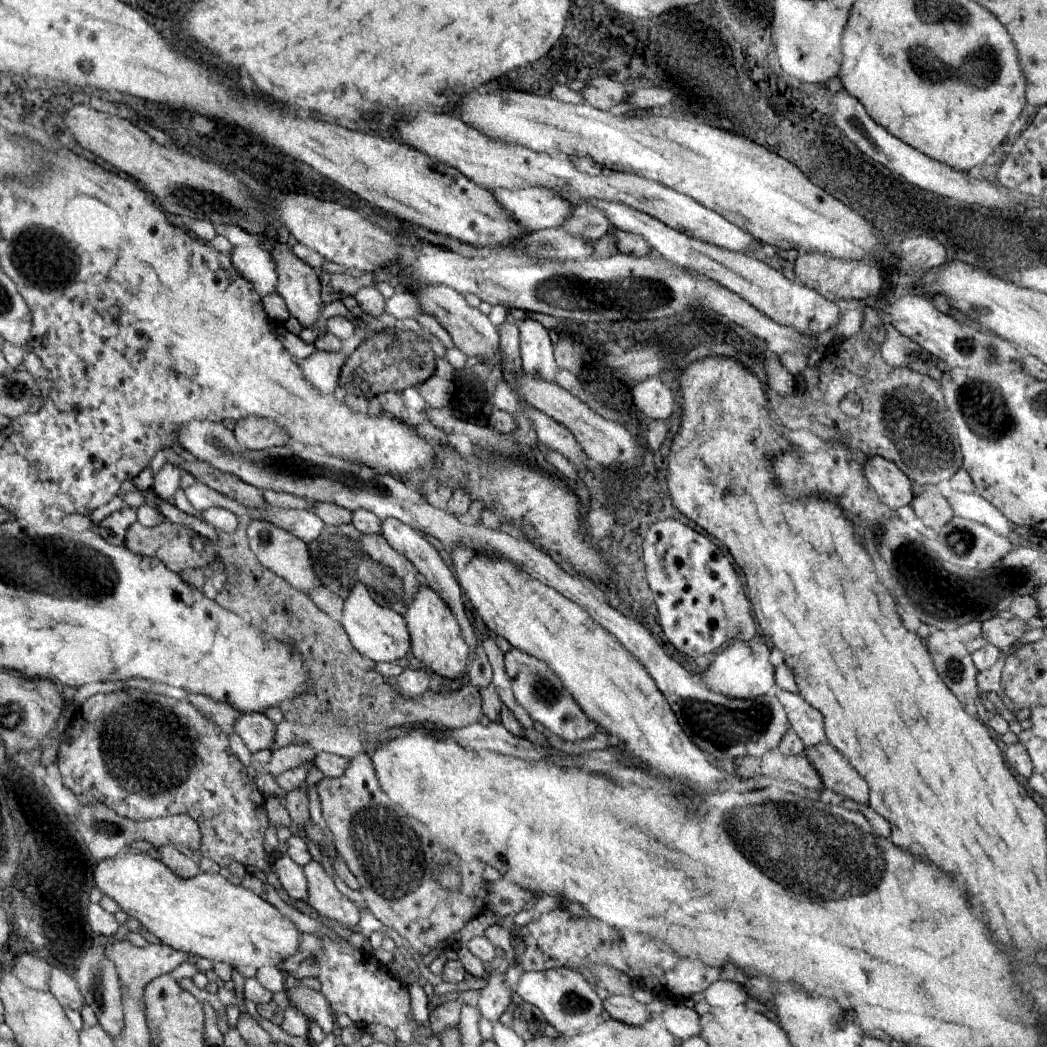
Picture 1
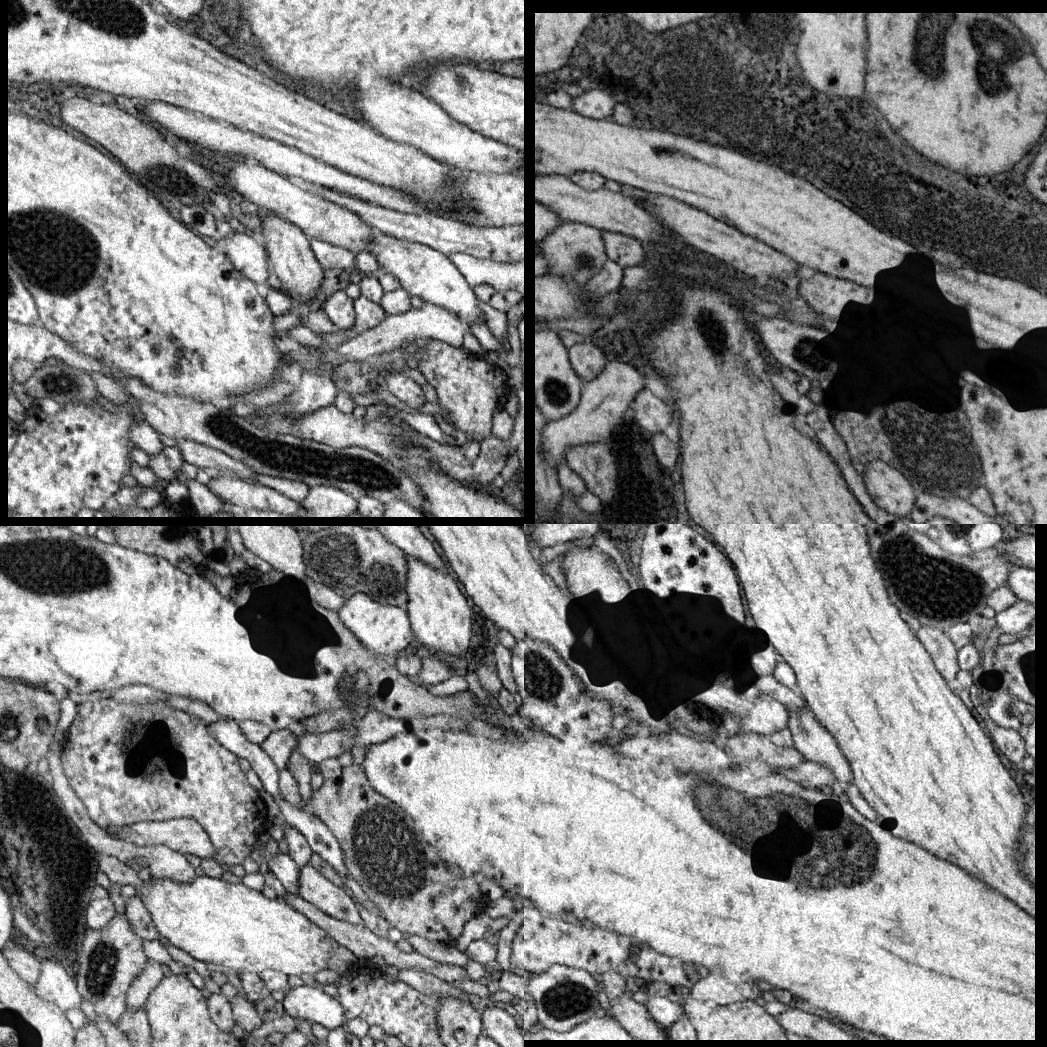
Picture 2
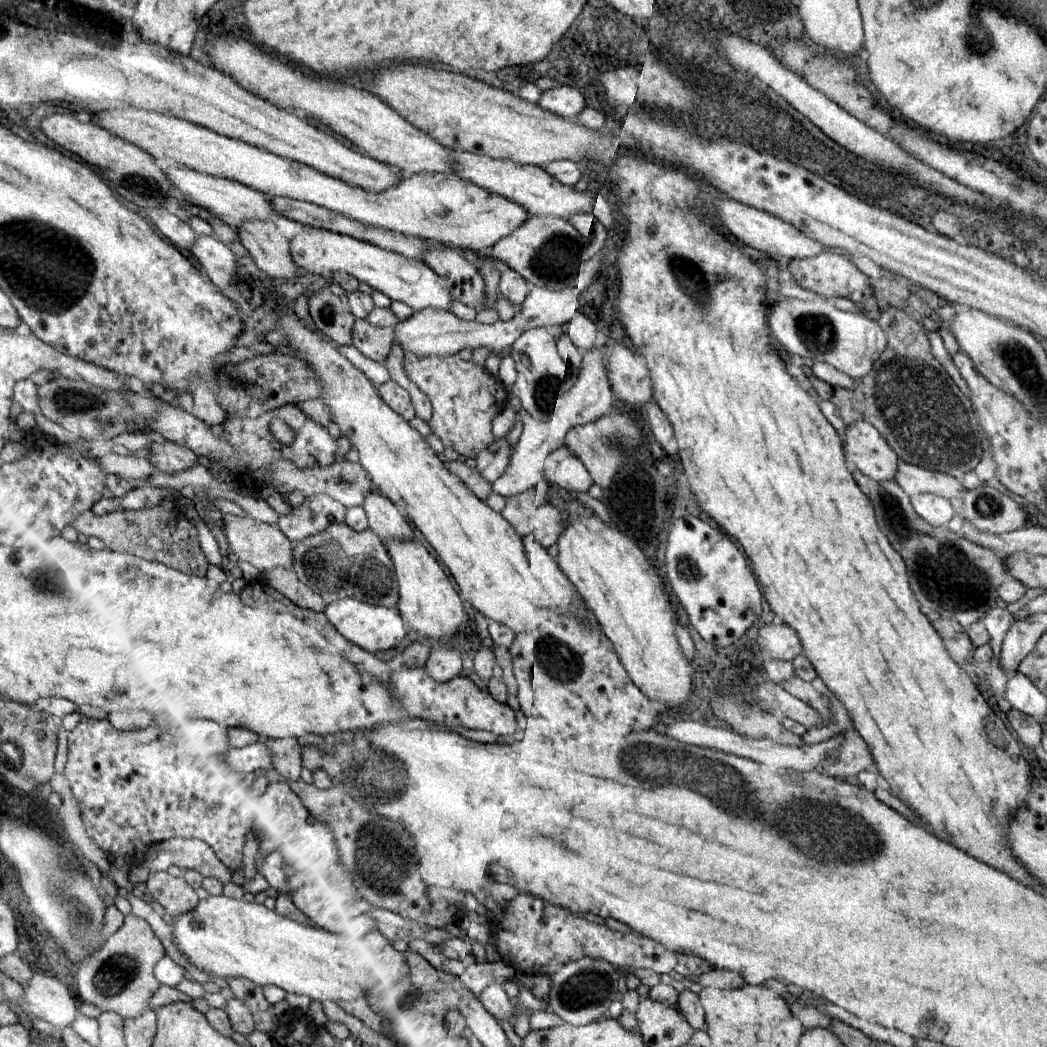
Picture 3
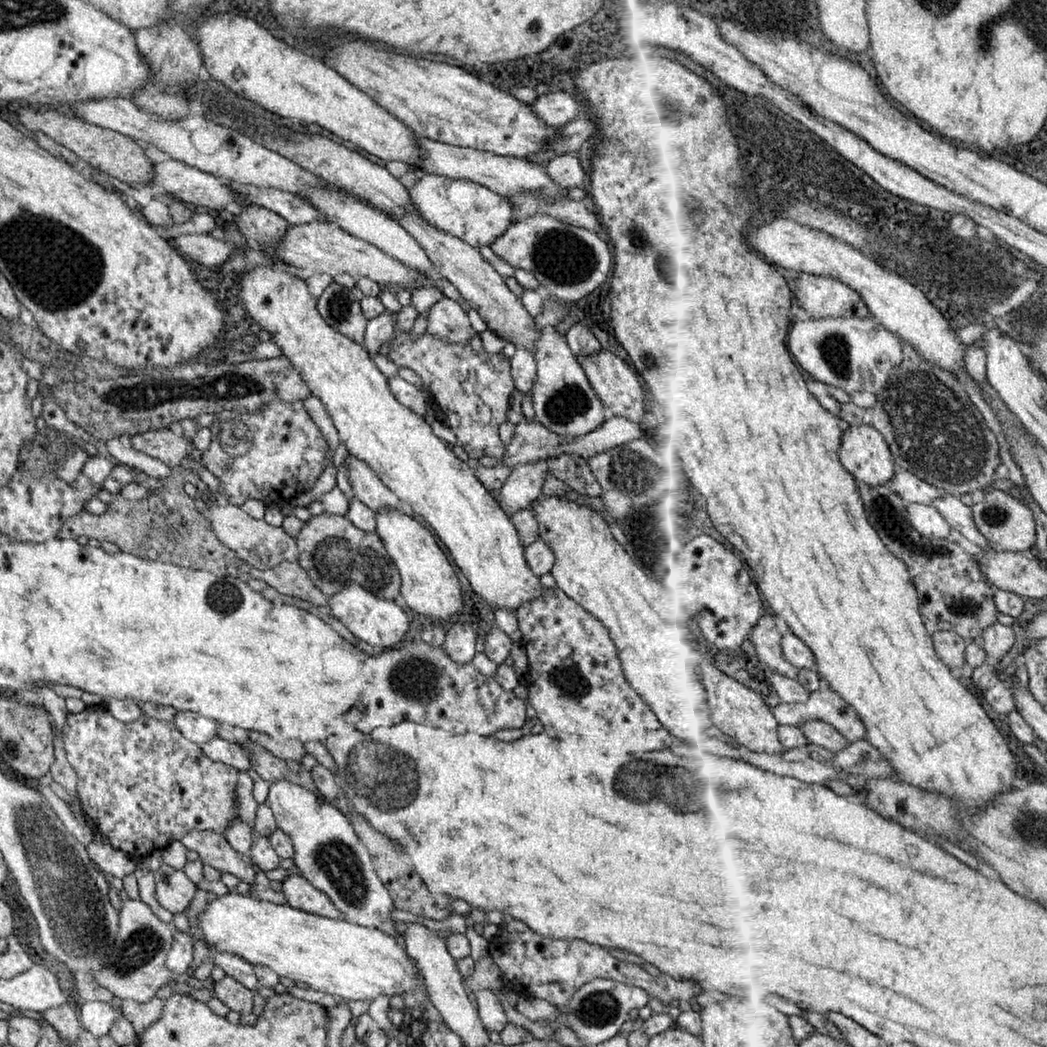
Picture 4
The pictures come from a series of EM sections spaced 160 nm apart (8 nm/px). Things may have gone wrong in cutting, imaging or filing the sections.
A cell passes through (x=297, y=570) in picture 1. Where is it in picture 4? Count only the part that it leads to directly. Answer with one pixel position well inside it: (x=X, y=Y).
(x=255, y=542)

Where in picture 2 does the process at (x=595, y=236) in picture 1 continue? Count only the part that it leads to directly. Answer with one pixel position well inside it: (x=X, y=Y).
(x=577, y=252)

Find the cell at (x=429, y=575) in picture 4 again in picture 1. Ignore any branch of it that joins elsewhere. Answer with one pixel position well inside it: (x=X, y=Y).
(x=437, y=641)

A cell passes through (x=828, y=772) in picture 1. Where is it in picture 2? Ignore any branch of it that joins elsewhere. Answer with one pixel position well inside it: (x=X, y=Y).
(x=814, y=744)

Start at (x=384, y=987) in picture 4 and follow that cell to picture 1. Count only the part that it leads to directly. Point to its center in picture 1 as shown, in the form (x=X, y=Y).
(x=207, y=916)

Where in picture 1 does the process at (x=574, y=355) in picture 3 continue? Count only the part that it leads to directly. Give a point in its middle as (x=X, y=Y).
(x=538, y=356)

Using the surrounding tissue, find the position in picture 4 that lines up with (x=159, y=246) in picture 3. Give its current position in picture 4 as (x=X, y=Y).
(x=166, y=245)

